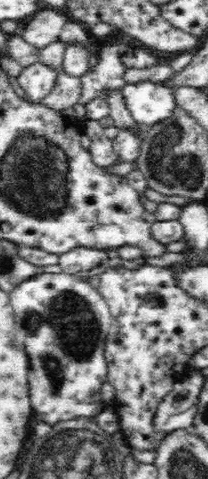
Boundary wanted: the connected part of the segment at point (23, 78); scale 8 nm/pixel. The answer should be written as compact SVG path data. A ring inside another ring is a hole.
M40 61L24 67L17 81L29 95L30 101L40 101L56 84L58 71Z

